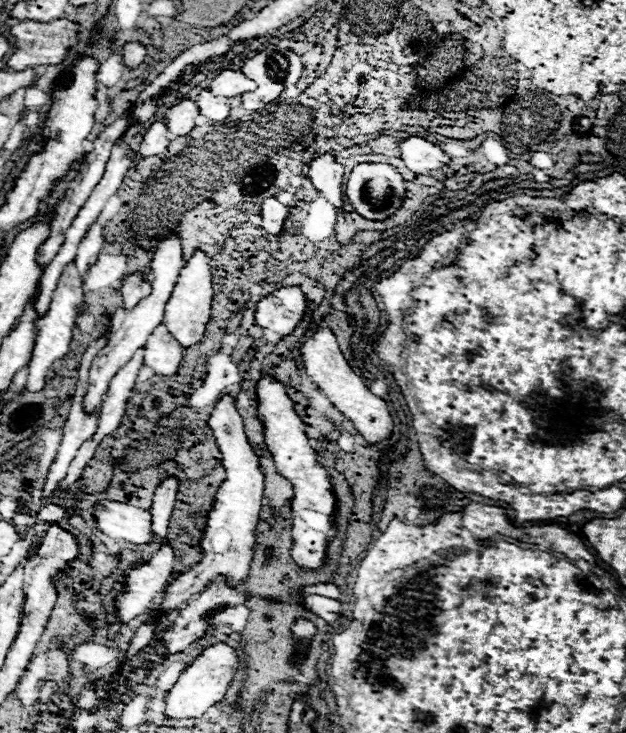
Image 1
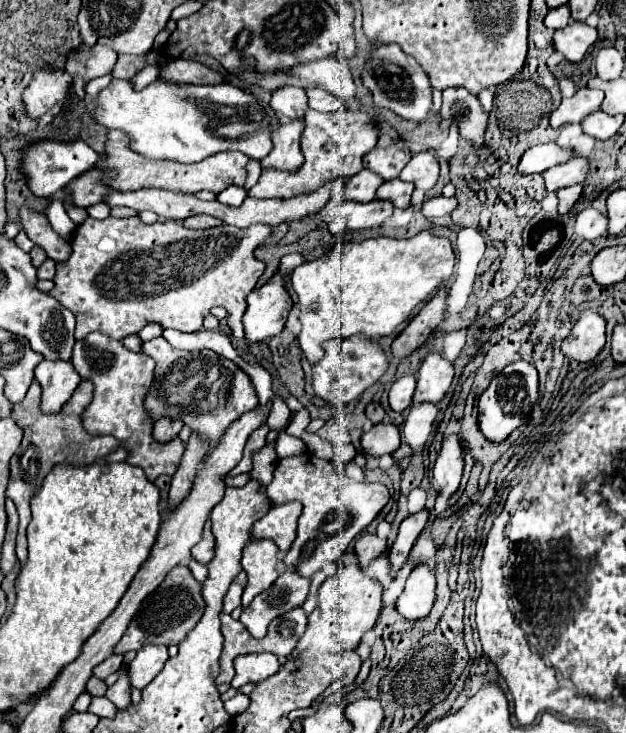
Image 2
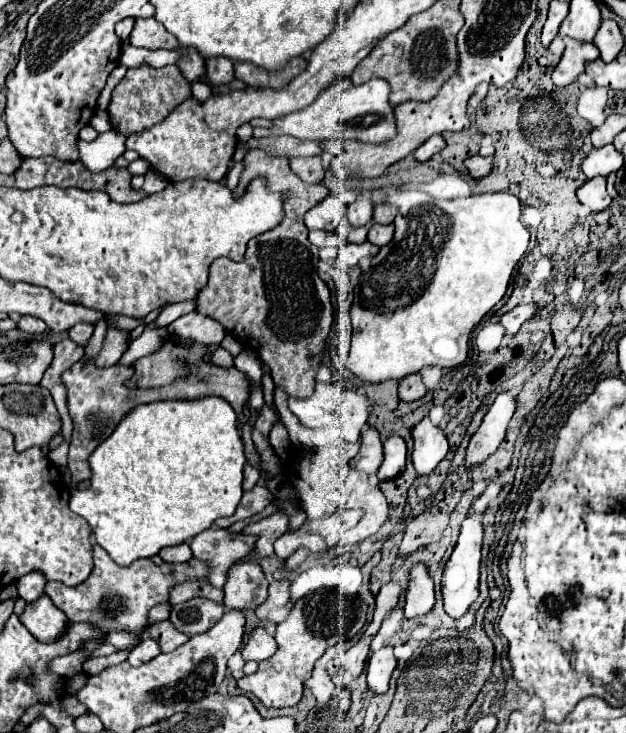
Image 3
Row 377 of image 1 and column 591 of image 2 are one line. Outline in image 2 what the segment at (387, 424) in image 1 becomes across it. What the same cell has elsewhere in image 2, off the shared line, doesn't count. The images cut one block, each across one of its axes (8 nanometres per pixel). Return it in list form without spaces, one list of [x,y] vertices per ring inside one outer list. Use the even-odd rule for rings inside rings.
[[[584,310],[572,332],[562,340],[562,352],[578,362],[590,362],[606,342],[606,320],[594,312]]]

